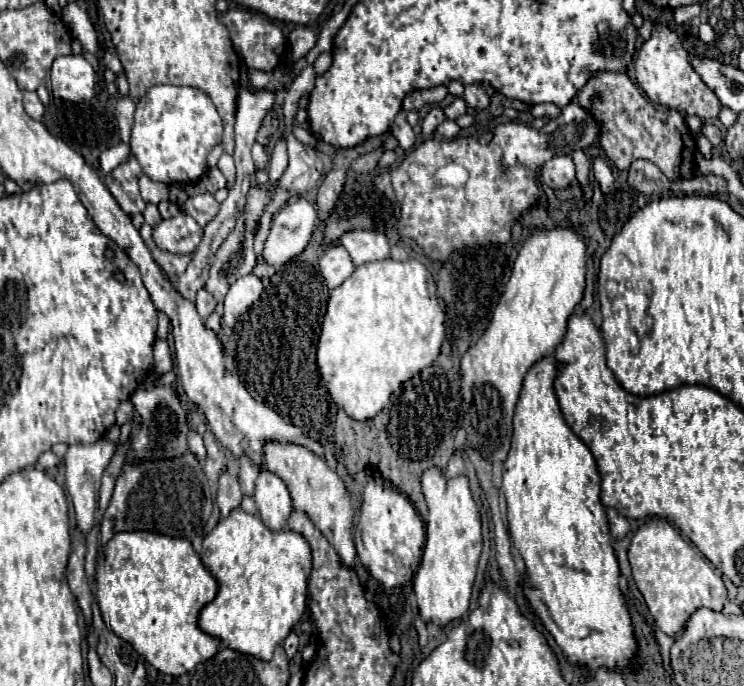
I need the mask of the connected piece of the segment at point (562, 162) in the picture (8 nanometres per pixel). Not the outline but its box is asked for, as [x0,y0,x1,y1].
[542,156,574,188]

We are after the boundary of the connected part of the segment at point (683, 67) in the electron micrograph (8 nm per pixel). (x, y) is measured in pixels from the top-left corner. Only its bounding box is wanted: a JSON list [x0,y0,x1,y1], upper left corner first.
[634,26,722,120]

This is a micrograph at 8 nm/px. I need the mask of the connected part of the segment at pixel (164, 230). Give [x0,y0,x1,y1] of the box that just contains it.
[152,214,204,254]

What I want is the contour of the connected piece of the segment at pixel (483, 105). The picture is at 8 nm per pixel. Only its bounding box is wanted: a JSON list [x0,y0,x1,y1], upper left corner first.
[464,84,490,112]

